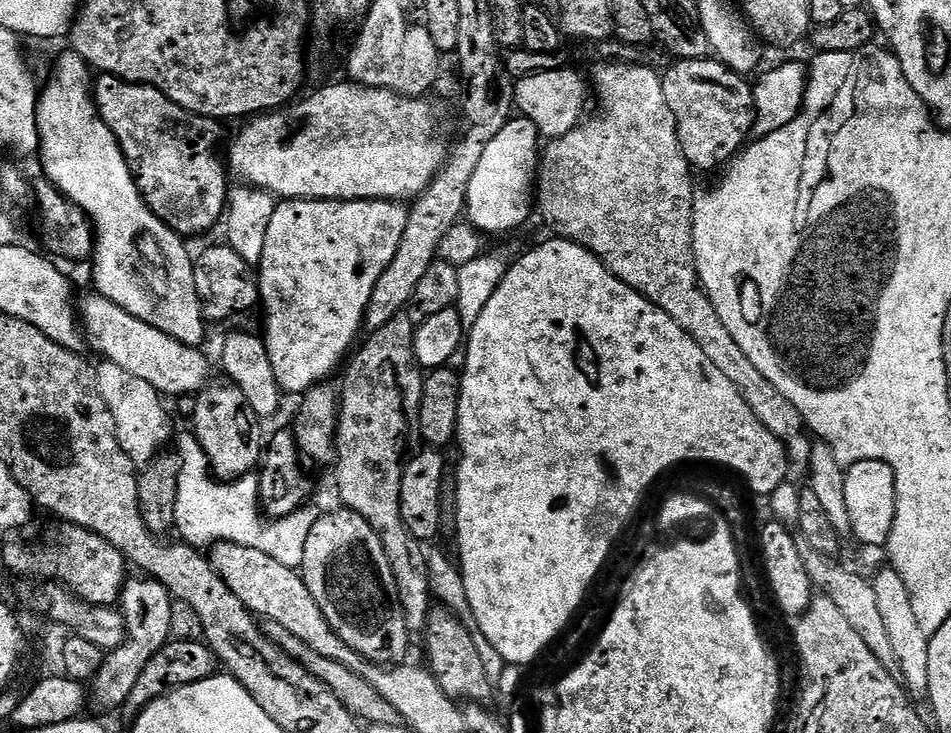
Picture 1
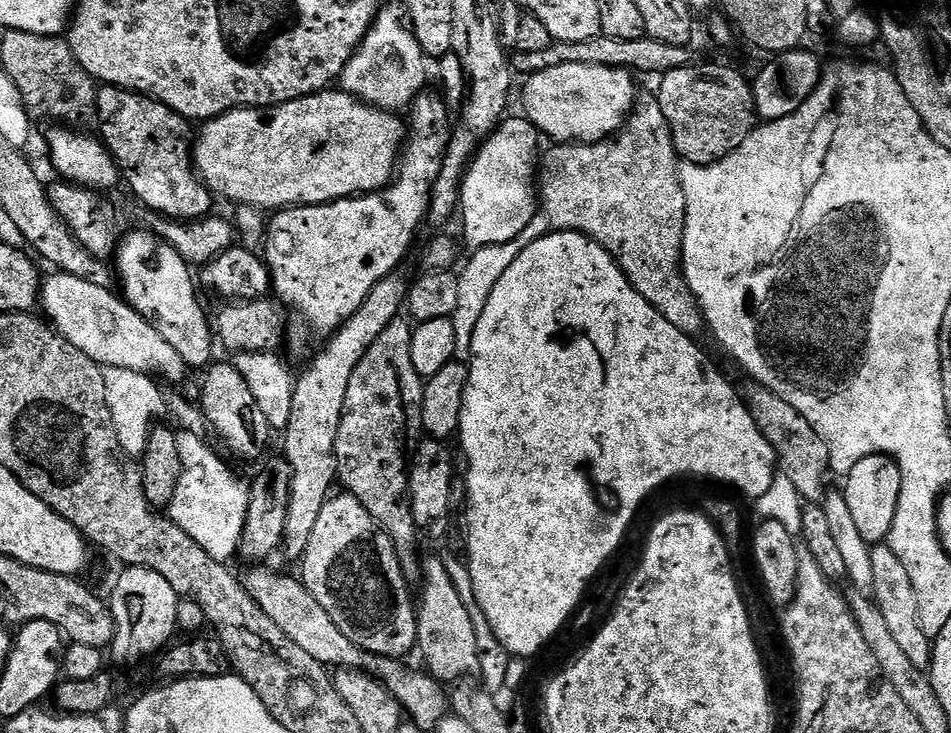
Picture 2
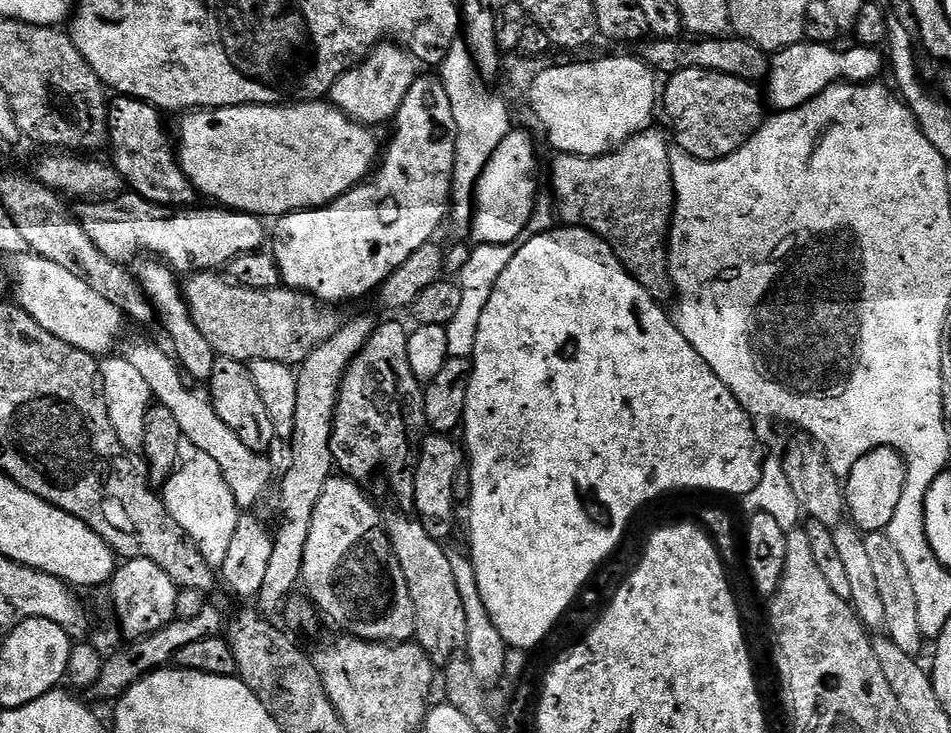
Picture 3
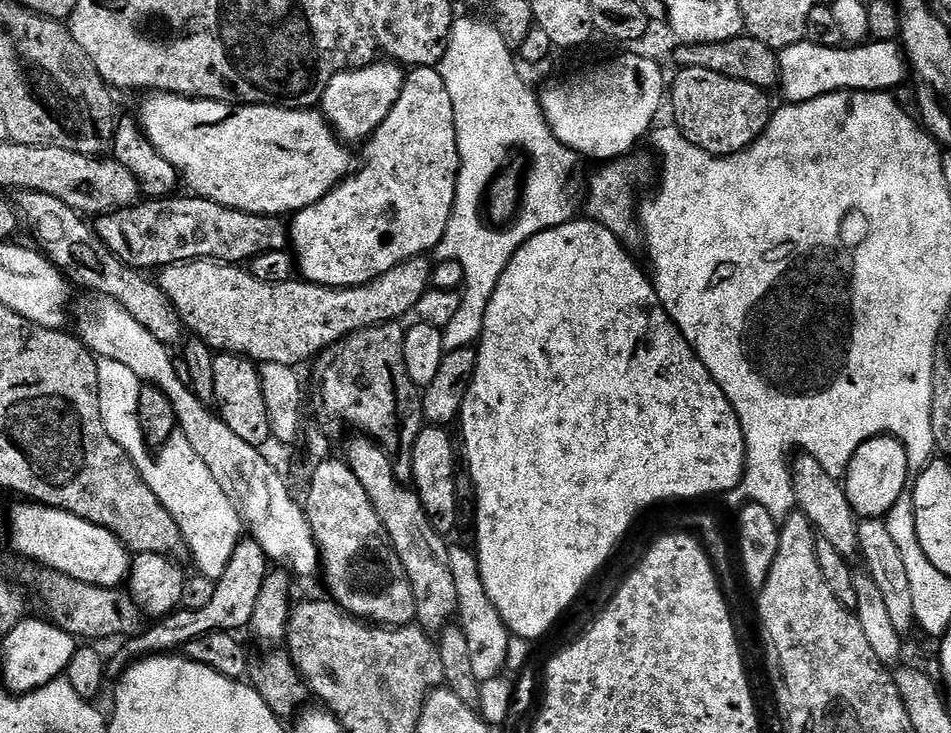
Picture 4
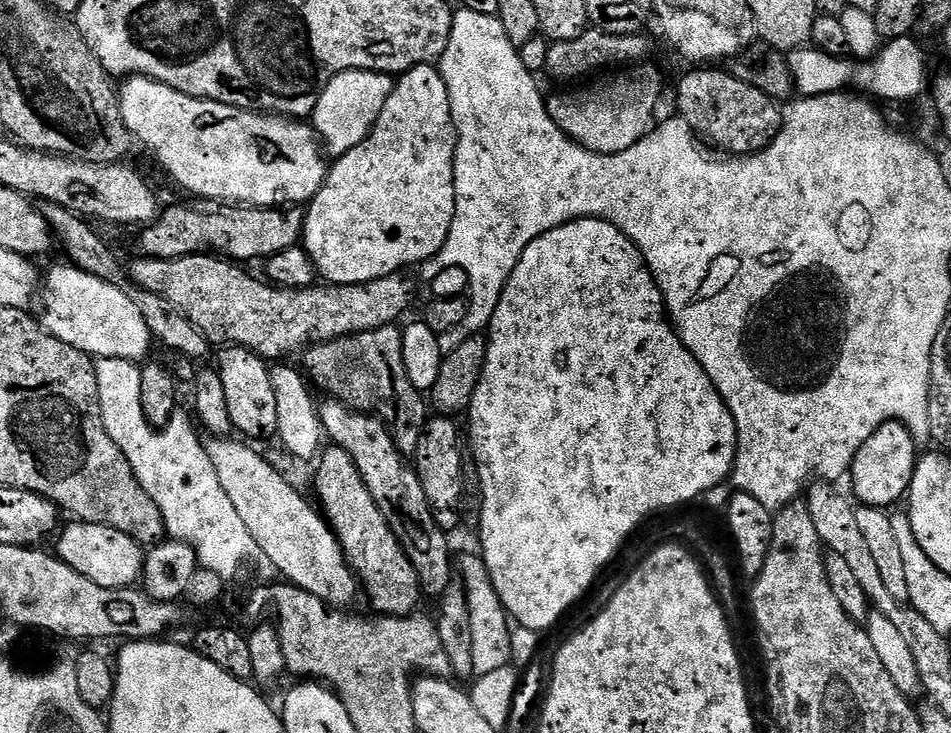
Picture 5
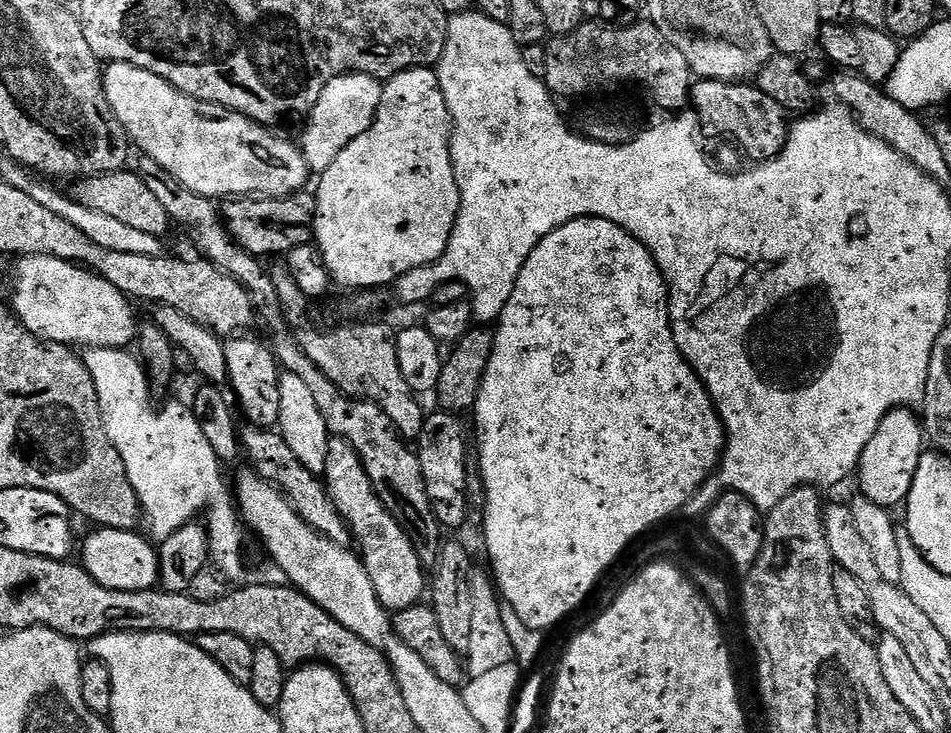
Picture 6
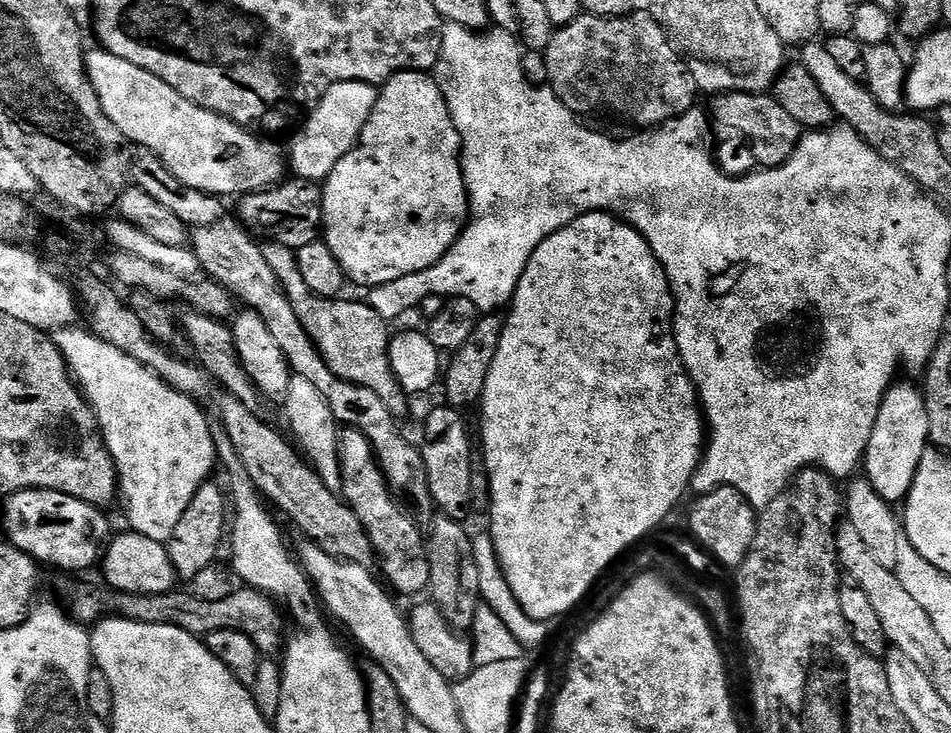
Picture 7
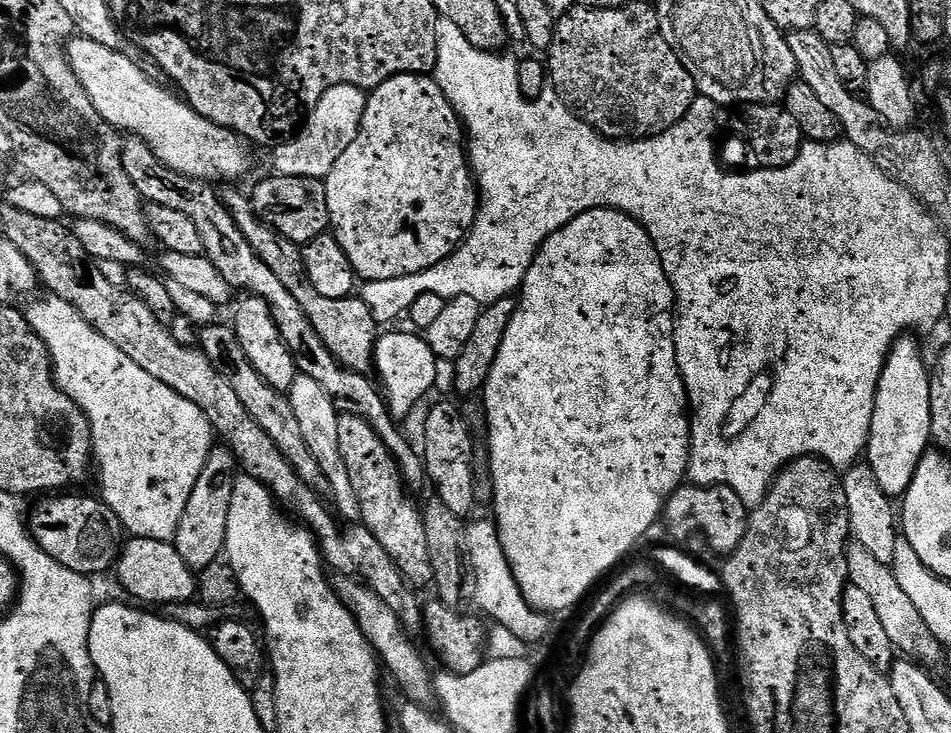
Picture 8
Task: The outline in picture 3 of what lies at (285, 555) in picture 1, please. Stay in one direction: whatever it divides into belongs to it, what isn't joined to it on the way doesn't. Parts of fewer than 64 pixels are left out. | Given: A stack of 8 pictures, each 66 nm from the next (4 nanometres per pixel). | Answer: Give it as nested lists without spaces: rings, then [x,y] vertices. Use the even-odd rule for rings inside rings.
[[[192,454],[182,464],[162,486],[164,505],[174,522],[178,522],[178,526],[182,526],[182,530],[186,530],[186,534],[198,546],[202,558],[206,558],[208,564],[218,566],[226,562],[230,538],[234,538],[234,526],[238,526],[242,509],[236,505],[234,494],[230,486],[226,486],[226,478],[222,478],[222,472],[216,468],[214,458]]]

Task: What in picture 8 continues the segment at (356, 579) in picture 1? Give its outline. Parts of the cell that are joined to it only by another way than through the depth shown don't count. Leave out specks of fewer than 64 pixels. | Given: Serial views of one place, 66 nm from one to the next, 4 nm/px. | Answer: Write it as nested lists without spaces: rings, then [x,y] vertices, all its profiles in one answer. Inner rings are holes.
[[[341,414],[338,418],[338,447],[342,449],[342,462],[346,462],[350,486],[358,496],[360,520],[364,527],[382,542],[386,554],[390,554],[409,584],[431,585],[432,567],[430,549],[426,546],[424,517],[418,504],[407,496],[409,493],[400,478],[400,468],[388,447],[367,422],[354,414]]]

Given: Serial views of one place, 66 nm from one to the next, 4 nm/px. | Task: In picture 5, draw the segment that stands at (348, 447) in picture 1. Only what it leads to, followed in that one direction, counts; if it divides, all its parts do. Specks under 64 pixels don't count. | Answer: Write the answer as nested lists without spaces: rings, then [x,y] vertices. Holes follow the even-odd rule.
[[[388,324],[378,330],[343,336],[325,344],[313,344],[303,353],[302,368],[307,379],[317,389],[325,388],[331,399],[341,400],[347,408],[383,420],[395,438],[398,450],[405,457],[412,458],[416,454],[418,438],[428,424],[430,408],[406,375],[406,362],[402,362],[403,337],[403,331],[396,324]]]

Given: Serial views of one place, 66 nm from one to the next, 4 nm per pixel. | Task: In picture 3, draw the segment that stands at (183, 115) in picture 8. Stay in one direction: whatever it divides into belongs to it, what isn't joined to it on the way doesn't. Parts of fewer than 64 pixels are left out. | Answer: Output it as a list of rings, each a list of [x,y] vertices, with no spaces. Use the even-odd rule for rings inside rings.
[[[310,100],[298,104],[243,104],[233,108],[214,108],[211,110],[192,110],[183,117],[180,124],[180,144],[178,140],[178,163],[184,171],[192,187],[201,197],[213,196],[217,205],[251,212],[253,216],[261,218],[279,218],[288,212],[303,212],[305,208],[322,208],[344,196],[348,191],[369,179],[370,173],[377,167],[378,157],[382,152],[382,144],[376,141],[376,136],[367,124],[360,124],[357,120],[350,119],[341,108],[324,100]]]

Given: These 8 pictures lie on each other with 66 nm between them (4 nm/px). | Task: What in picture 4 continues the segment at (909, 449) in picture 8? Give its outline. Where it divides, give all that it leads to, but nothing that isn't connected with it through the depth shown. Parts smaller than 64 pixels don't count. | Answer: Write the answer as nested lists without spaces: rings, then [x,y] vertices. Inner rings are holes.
[[[875,436],[870,442],[862,442],[850,462],[842,480],[844,492],[857,517],[878,520],[888,515],[905,499],[910,484],[908,455],[900,440],[892,436]],[[909,476],[909,480],[908,480]],[[905,487],[905,488],[904,488]],[[900,500],[900,501],[899,501]]]

